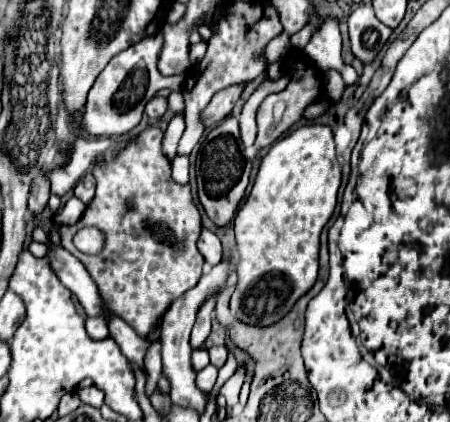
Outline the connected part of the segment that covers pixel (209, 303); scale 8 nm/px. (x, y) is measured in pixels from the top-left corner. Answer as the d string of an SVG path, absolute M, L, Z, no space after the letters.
M216 298L206 300L206 302L202 304L200 312L198 312L196 324L194 324L194 328L192 328L192 338L190 338L190 346L192 346L192 348L200 348L200 346L206 342L208 334L210 334L210 328L212 328L212 326L210 326L210 320L212 320L212 310L214 310L214 300L216 300Z

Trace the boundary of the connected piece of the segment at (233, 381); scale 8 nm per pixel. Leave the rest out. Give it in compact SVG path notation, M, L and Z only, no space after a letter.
M240 364L236 368L236 372L222 384L220 388L220 394L226 398L228 406L234 406L238 402L238 394L240 394L240 388L242 388L242 382L244 382L244 376L246 376L246 364Z

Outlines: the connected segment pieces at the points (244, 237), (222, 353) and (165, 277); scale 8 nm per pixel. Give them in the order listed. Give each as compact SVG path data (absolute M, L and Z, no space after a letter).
M310 124L310 126L300 126L296 128L294 132L290 132L288 136L280 138L276 144L272 144L270 152L262 158L262 164L260 164L260 170L258 170L258 176L256 176L256 182L246 198L246 202L240 206L236 218L234 218L234 230L236 230L236 242L238 242L238 254L240 254L240 260L238 260L238 284L236 284L236 290L232 294L232 300L230 300L230 310L232 314L246 322L246 324L254 324L254 326L270 326L274 322L278 322L282 316L286 316L290 312L290 308L294 306L294 302L308 290L312 288L312 284L316 282L316 276L318 276L318 246L320 246L320 232L324 228L324 224L330 220L334 208L336 208L336 194L338 194L338 188L340 188L340 164L338 164L338 158L336 158L336 148L334 148L334 134L330 130L330 126L324 126L324 124Z
M212 346L212 348L208 348L208 352L210 352L210 362L216 368L220 368L226 362L226 356L228 356L228 348L226 346Z
M142 130L132 144L128 144L118 156L108 160L106 168L102 170L94 168L98 186L92 202L86 206L82 218L74 226L60 228L62 246L68 252L72 252L76 258L82 256L78 248L72 244L72 236L76 234L76 230L84 226L98 226L106 234L104 250L96 256L80 258L80 262L88 268L90 276L98 284L106 306L114 314L124 318L142 338L146 338L152 332L152 328L160 324L160 320L168 312L168 306L172 306L172 302L180 298L180 294L196 286L196 282L202 276L202 264L204 264L204 258L196 246L202 232L200 212L192 202L190 186L172 180L170 160L162 152L162 138L164 138L162 130Z

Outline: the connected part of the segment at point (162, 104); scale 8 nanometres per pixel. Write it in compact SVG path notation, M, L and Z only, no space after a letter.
M152 98L146 106L146 114L148 116L162 116L168 110L168 102L166 98Z

